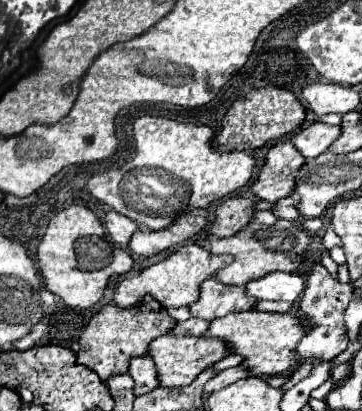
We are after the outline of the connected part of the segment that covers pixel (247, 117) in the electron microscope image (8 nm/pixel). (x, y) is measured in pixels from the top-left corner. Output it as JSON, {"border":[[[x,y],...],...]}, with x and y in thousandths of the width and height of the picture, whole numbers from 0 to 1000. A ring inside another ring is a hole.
{"border":[[[768,209],[707,214],[680,234],[669,234],[663,243],[652,243],[641,263],[624,273],[613,307],[597,326],[597,350],[619,355],[619,370],[707,365],[735,355],[751,341],[768,341],[812,321],[823,307],[834,307],[840,287],[845,287],[845,263],[801,219],[785,219]]]}

